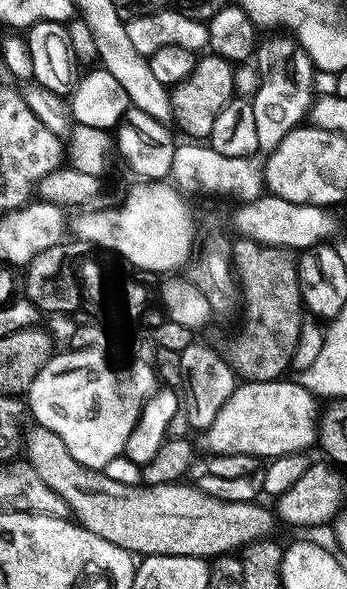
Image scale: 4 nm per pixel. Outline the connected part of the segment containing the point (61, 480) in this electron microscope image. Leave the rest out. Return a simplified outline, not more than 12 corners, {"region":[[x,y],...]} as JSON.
{"region":[[57,433],[25,459],[80,526],[132,556],[207,561],[274,536],[262,502],[120,485]]}

